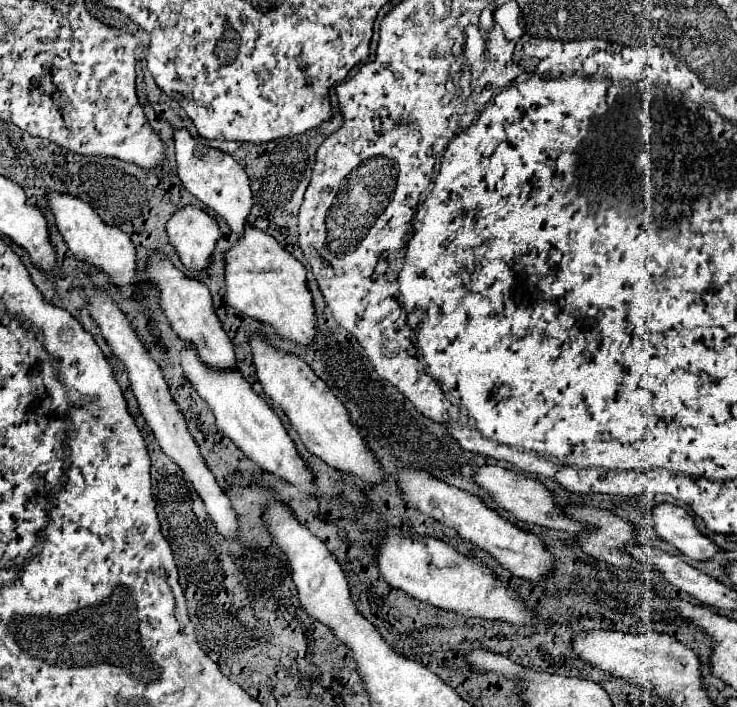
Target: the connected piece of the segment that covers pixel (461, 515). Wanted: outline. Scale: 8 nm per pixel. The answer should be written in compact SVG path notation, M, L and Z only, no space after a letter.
M411 467L401 469L399 479L401 479L399 489L401 489L407 505L441 521L447 527L457 529L457 533L463 539L489 551L515 577L539 581L539 579L545 579L553 571L553 555L547 551L547 545L531 531L525 531L525 529L513 525L511 521L503 519L495 509L487 507L479 497L475 497L467 491L455 489L455 487L443 485L443 481L435 481L435 477L427 477L427 473L419 473Z

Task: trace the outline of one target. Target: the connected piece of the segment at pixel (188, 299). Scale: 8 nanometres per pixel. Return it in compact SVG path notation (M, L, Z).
M153 253L149 257L149 269L147 269L153 285L159 289L161 297L161 309L167 315L173 331L189 345L195 345L201 363L205 363L211 369L237 369L235 365L235 347L223 329L219 317L215 315L209 289L191 277L185 277L169 259L161 257L159 253Z

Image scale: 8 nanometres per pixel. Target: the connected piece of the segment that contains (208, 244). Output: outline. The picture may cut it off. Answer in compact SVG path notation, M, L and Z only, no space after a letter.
M197 207L181 209L167 223L169 243L179 253L181 263L189 271L205 271L211 265L211 255L221 237L213 217Z

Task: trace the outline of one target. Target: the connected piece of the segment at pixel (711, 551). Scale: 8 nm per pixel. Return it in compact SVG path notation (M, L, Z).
M669 503L657 505L653 519L657 533L689 559L711 561L715 553L721 553L721 547L697 529L695 519L683 507Z

